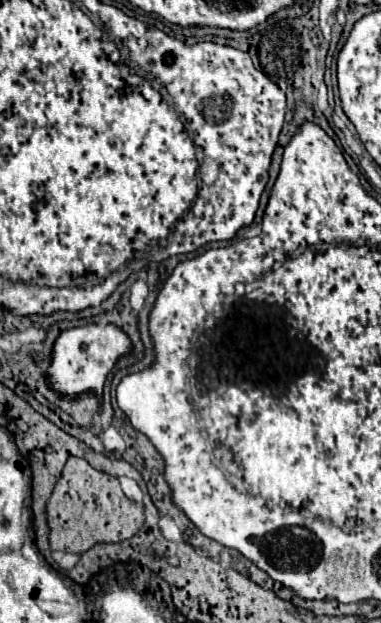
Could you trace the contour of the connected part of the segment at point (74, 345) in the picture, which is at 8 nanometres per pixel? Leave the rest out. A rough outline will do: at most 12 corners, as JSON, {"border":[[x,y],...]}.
{"border":[[87,324],[55,342],[49,382],[57,392],[101,394],[131,350],[117,326]]}

